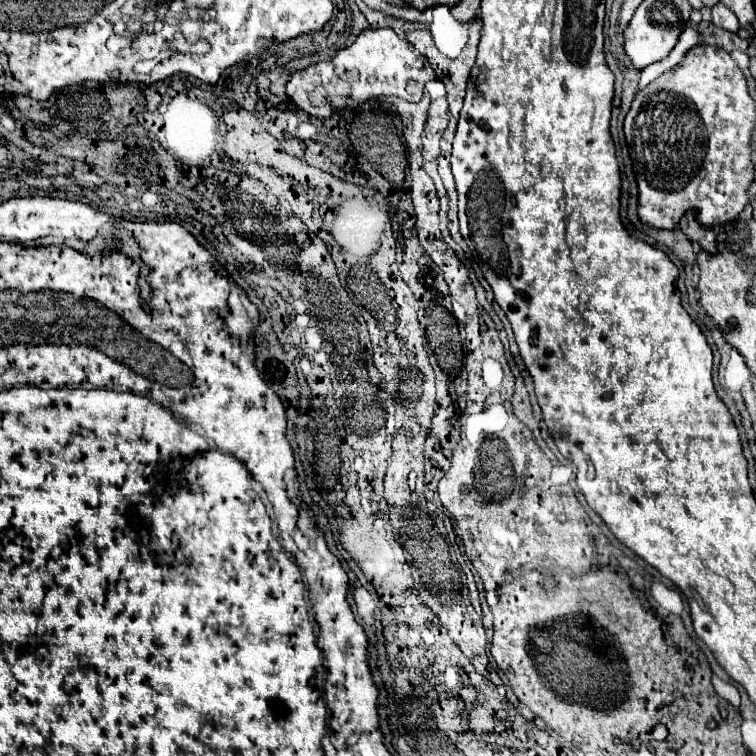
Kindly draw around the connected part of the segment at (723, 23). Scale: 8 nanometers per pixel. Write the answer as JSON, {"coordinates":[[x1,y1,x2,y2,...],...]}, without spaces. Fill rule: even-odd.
{"coordinates":[[717,3,717,5,711,9,711,13,713,13,713,25,717,25,717,27,721,27,721,29,727,29,727,31,731,31,731,33,737,33,737,31,739,31,737,15,735,15,731,9,727,9,727,7,723,7,721,3]]}

